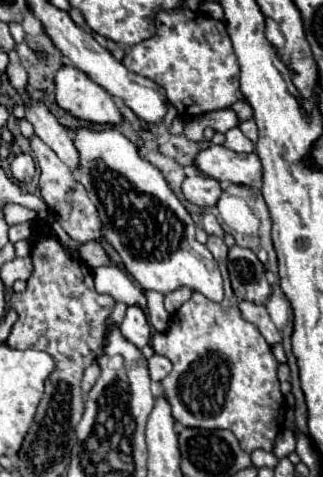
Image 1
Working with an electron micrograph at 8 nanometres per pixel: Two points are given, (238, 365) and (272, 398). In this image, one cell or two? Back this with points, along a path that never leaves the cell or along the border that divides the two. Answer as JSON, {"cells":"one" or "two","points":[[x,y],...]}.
{"cells":"one","points":[[238,386]]}

